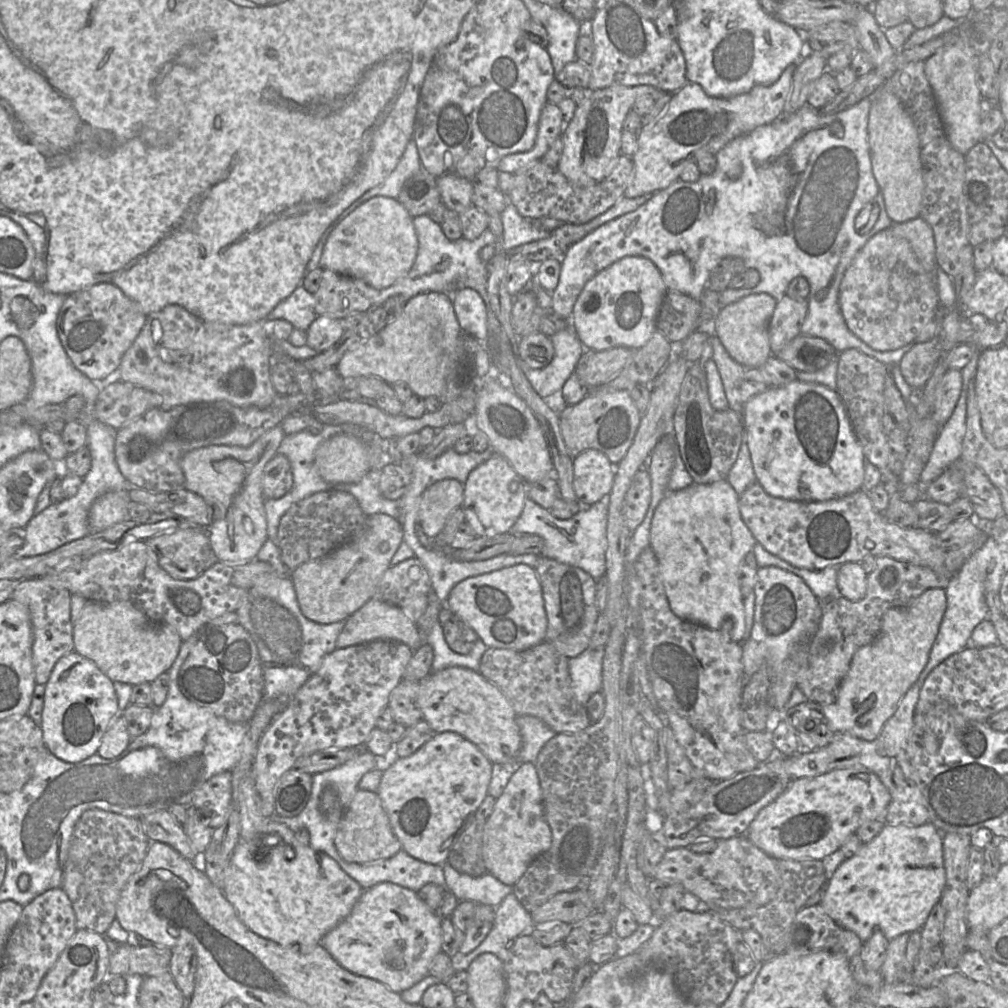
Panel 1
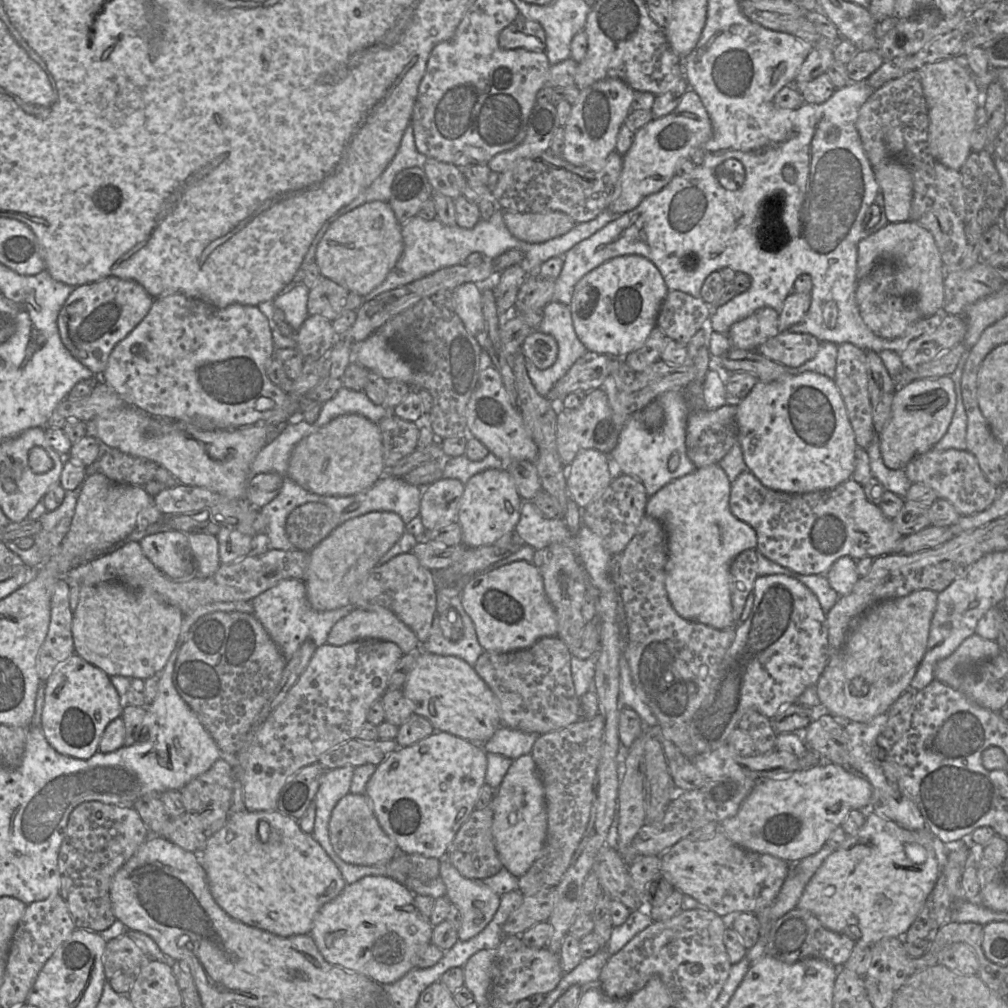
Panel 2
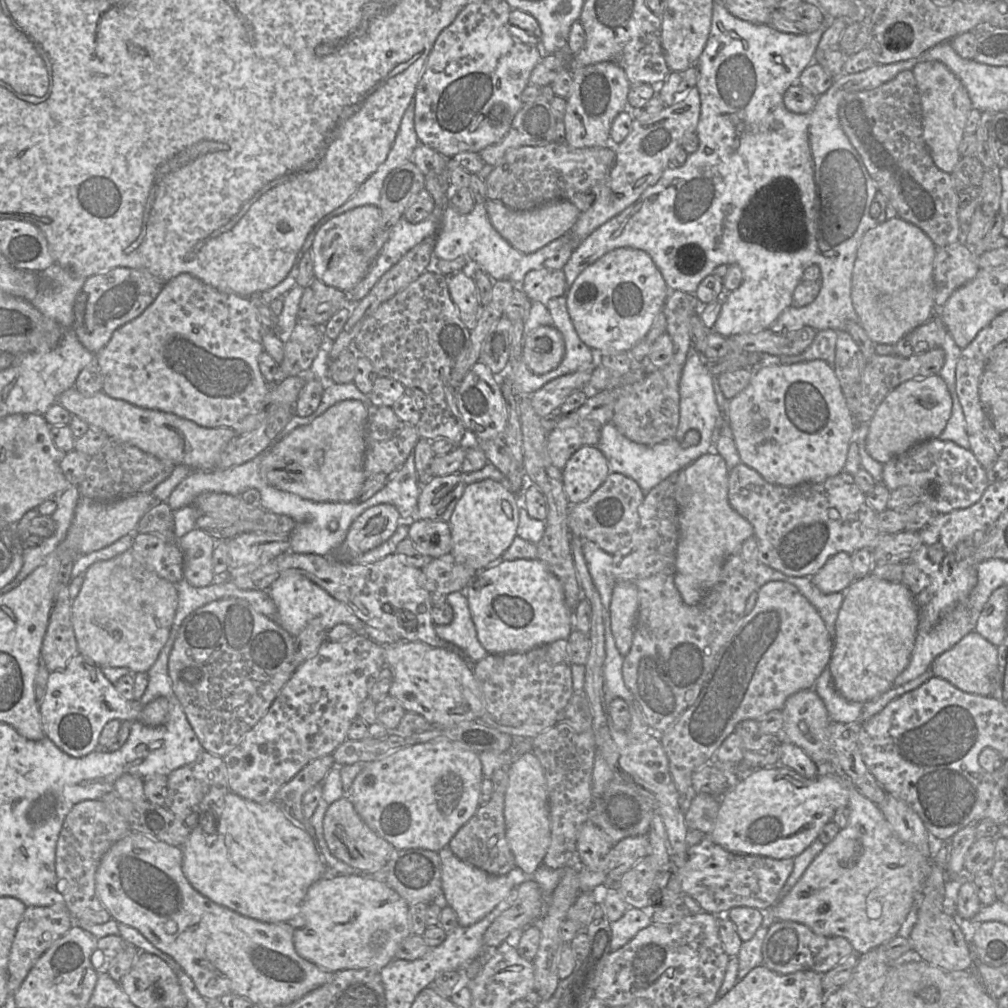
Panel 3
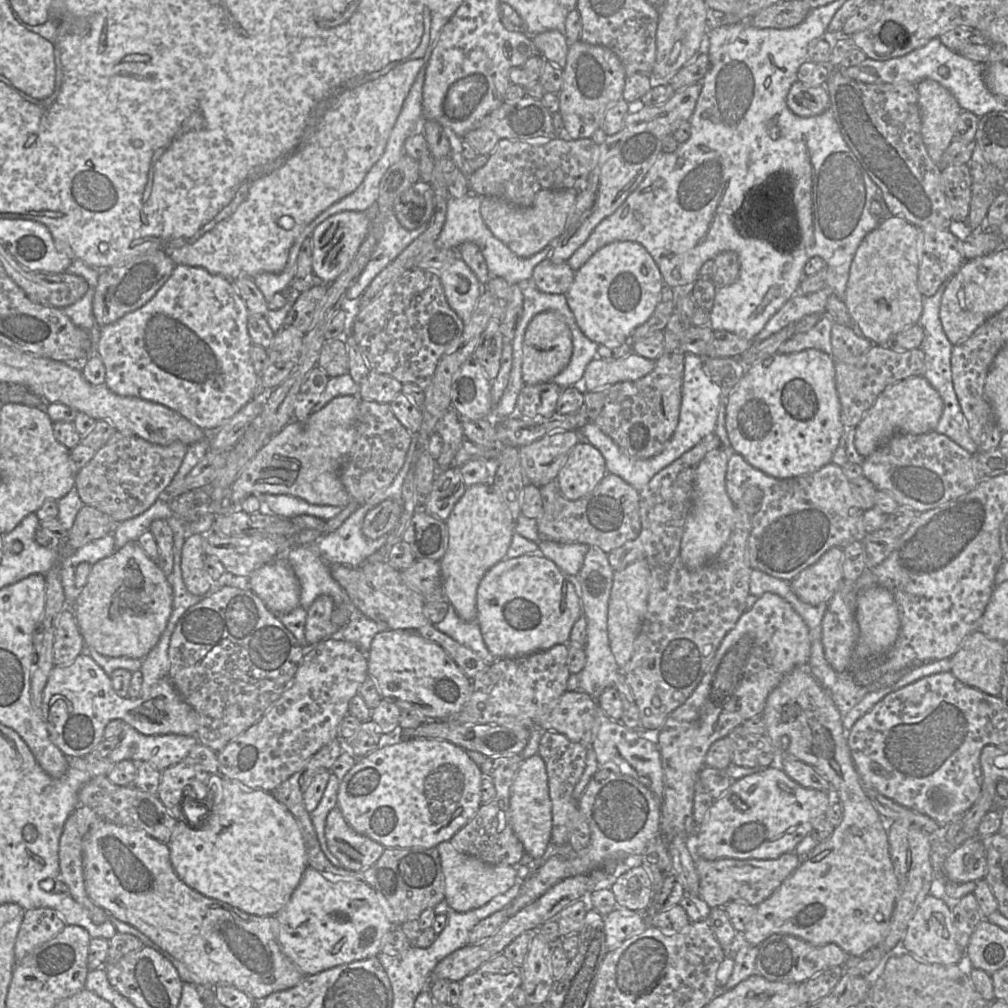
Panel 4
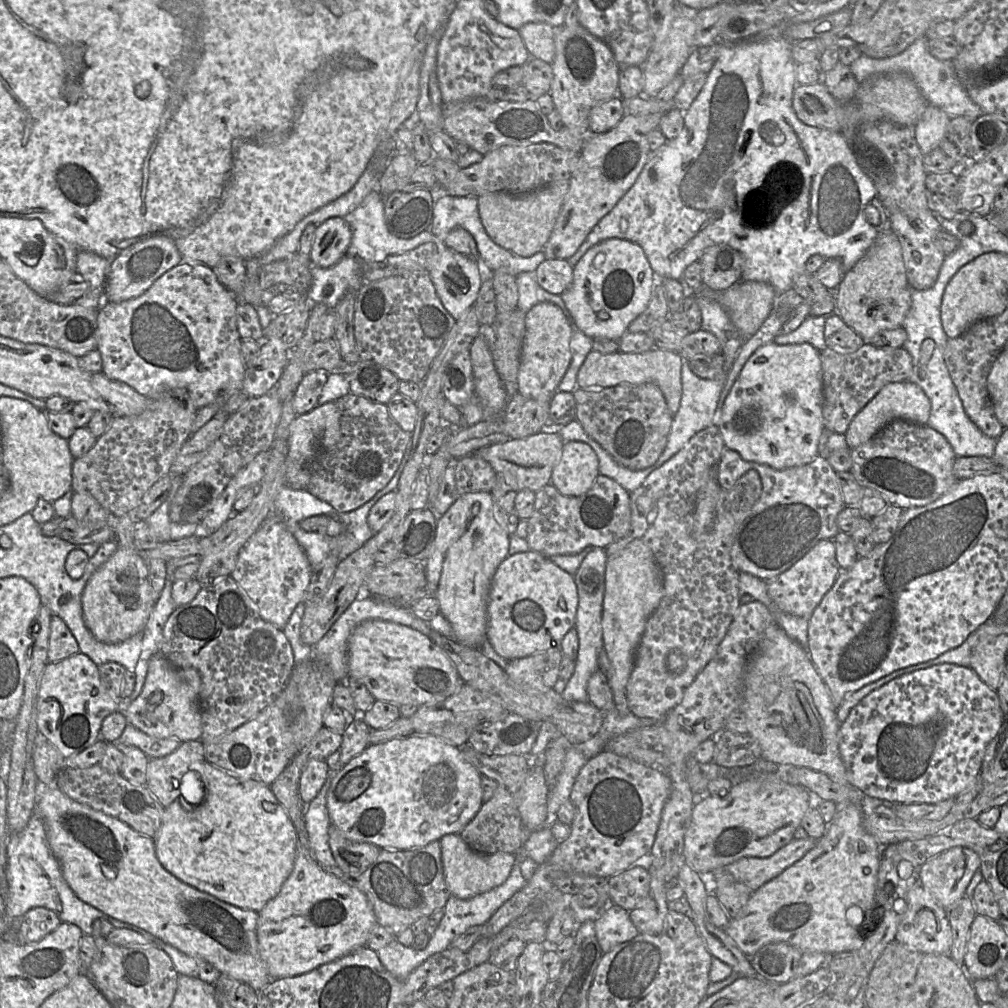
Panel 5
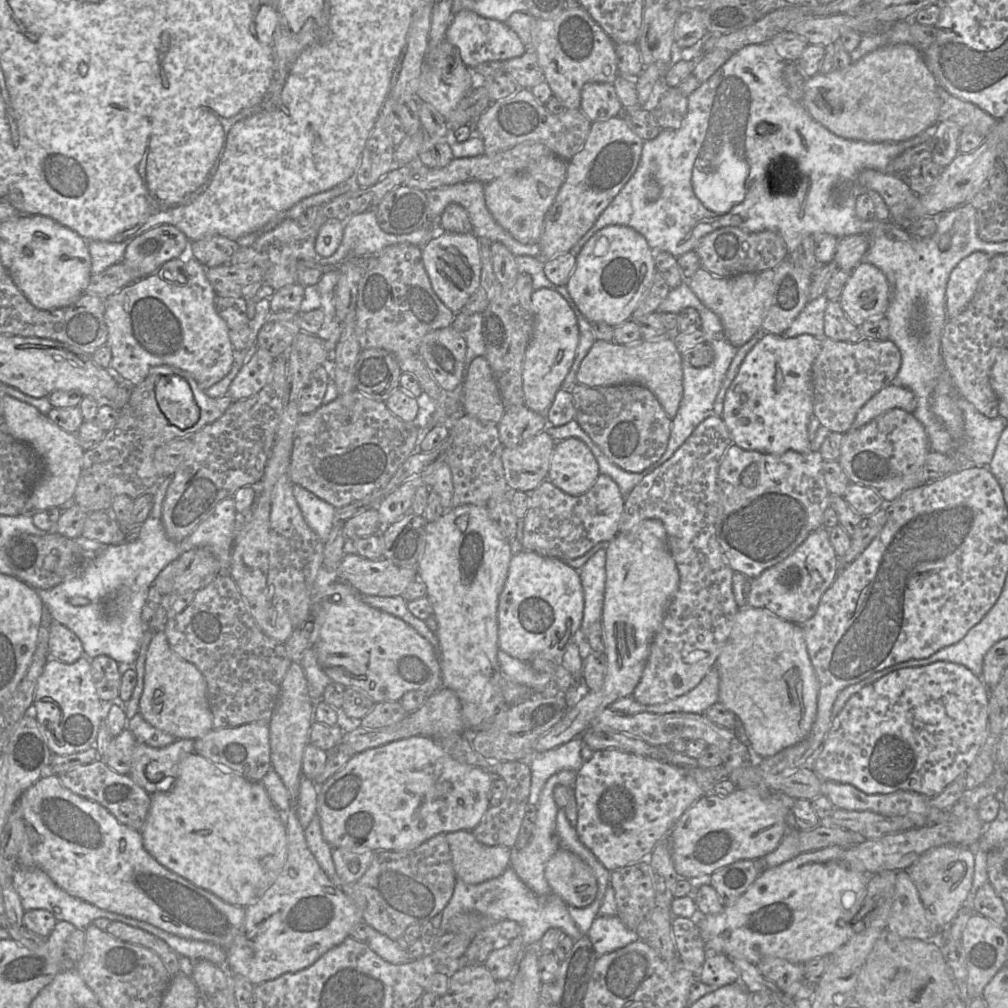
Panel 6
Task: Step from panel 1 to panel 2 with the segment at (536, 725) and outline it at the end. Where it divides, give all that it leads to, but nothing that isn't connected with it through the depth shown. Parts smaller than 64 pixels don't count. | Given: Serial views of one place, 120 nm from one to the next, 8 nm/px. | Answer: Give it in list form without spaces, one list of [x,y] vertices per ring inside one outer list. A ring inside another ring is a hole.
[[[500,726],[483,748],[487,753],[500,754],[514,761],[522,755],[531,754],[539,735]]]

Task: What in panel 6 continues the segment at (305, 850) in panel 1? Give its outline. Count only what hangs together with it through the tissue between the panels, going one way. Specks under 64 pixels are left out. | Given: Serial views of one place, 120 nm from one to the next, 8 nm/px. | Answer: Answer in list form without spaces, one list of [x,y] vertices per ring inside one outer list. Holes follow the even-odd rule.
[[[193,752],[179,763],[173,786],[168,791],[156,792],[150,796],[150,810],[146,822],[140,831],[146,851],[170,871],[185,878],[194,885],[211,892],[224,902],[239,907],[248,906],[268,890],[284,868],[288,849],[286,826],[283,821],[282,813],[272,802],[261,781],[250,781],[242,775],[228,771],[222,765],[216,765],[207,758]]]

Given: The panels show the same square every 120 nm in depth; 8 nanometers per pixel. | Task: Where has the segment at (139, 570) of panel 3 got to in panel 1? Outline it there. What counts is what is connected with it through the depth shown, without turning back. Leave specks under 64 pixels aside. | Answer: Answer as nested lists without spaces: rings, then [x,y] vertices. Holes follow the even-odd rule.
[[[86,601],[73,624],[73,642],[74,651],[91,660],[112,682],[134,686],[151,683],[167,672],[179,653],[182,640],[172,627],[152,623],[129,602],[103,604]]]

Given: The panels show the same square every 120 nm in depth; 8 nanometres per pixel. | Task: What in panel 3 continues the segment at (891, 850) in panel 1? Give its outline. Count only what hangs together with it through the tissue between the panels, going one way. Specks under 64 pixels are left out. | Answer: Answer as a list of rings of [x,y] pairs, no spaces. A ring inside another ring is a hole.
[[[849,785],[849,820],[836,837],[814,858],[791,890],[764,913],[763,926],[774,921],[790,920],[809,927],[814,933],[847,939],[854,952],[863,955],[877,950],[896,936],[919,902],[919,893],[929,875],[931,859],[925,858],[913,845],[901,841],[879,807]]]

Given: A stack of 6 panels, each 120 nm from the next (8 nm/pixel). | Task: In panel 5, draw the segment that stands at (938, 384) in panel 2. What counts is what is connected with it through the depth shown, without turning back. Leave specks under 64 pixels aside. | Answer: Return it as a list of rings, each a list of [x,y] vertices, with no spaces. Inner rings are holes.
[[[894,382],[885,385],[853,418],[846,433],[846,442],[850,450],[873,438],[888,423],[903,419],[918,425],[927,425],[931,403],[924,391],[912,382]]]

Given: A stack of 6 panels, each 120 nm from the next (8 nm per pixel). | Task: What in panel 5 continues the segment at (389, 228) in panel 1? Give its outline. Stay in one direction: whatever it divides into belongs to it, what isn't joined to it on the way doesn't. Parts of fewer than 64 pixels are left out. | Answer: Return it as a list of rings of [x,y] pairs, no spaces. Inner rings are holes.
[[[333,217],[317,225],[310,252],[314,266],[329,268],[346,253],[352,239],[352,231],[345,218]]]

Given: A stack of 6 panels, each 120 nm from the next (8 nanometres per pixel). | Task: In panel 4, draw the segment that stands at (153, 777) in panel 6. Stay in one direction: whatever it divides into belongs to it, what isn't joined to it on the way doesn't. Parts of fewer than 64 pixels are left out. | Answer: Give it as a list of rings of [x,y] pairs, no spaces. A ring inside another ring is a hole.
[[[198,742],[182,761],[161,772],[157,796],[176,820],[184,820],[191,812],[199,815],[201,809],[183,799],[183,790],[191,786],[192,778],[208,786],[211,775],[221,775],[217,753]]]

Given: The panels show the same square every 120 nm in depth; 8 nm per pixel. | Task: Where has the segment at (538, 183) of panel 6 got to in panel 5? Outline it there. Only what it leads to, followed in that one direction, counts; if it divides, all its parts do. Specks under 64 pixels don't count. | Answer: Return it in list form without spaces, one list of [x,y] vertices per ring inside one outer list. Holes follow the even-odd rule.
[[[561,180],[524,195],[487,193],[478,197],[481,222],[499,246],[521,257],[543,251],[568,193],[568,180]]]

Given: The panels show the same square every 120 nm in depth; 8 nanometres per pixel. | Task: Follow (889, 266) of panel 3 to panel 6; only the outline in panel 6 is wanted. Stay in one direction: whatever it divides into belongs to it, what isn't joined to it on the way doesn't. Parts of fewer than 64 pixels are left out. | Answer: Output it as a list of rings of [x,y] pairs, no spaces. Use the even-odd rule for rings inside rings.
[[[860,262],[851,272],[839,302],[846,317],[857,327],[866,320],[885,316],[891,298],[891,287],[876,266]]]

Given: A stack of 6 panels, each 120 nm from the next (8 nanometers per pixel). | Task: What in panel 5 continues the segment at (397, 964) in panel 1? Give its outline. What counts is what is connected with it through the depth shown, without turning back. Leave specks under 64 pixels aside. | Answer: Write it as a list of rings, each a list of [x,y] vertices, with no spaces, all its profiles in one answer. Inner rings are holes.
[[[297,837],[297,852],[294,862],[292,873],[283,883],[279,893],[272,898],[267,904],[258,912],[257,921],[257,940],[262,959],[264,960],[268,972],[272,979],[279,979],[283,977],[294,977],[297,975],[305,974],[313,969],[331,961],[334,961],[358,948],[367,947],[366,941],[369,936],[370,930],[375,924],[378,924],[372,909],[372,906],[366,895],[359,889],[348,885],[342,880],[335,877],[333,874],[328,873],[314,858],[311,849],[307,849],[299,844]]]

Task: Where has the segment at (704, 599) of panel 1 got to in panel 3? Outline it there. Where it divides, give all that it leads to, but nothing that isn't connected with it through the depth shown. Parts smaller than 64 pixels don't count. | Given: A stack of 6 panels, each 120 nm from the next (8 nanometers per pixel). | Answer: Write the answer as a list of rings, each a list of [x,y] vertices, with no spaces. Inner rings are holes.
[[[714,450],[700,456],[676,476],[674,496],[678,505],[679,538],[675,556],[674,584],[685,604],[698,604],[719,579],[724,562],[749,537],[754,536],[753,526],[739,515],[728,501],[729,469],[722,456]]]

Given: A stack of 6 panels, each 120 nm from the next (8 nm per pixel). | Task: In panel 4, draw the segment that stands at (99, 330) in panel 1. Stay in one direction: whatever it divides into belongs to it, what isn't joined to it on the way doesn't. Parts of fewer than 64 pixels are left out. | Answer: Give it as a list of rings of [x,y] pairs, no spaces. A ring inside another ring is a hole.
[[[148,251],[101,270],[92,311],[100,327],[112,324],[150,301],[171,276],[176,264],[162,251]]]

